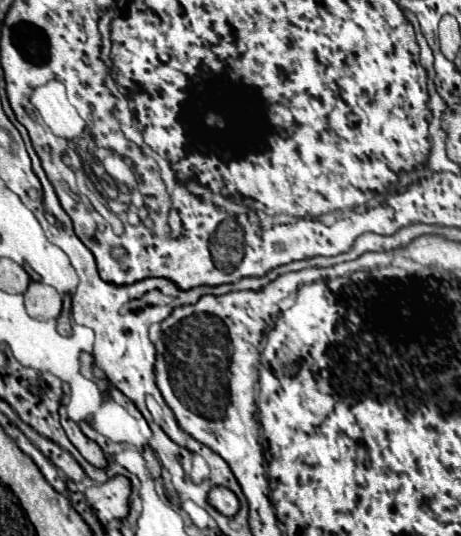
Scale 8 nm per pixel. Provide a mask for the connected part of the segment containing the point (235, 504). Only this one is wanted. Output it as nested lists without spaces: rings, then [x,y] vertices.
[[[213,487],[213,489],[209,491],[207,501],[209,501],[209,505],[211,505],[215,511],[219,511],[219,513],[225,515],[225,517],[233,517],[233,515],[237,513],[237,509],[239,509],[239,501],[237,501],[235,493],[229,491],[229,489]]]

